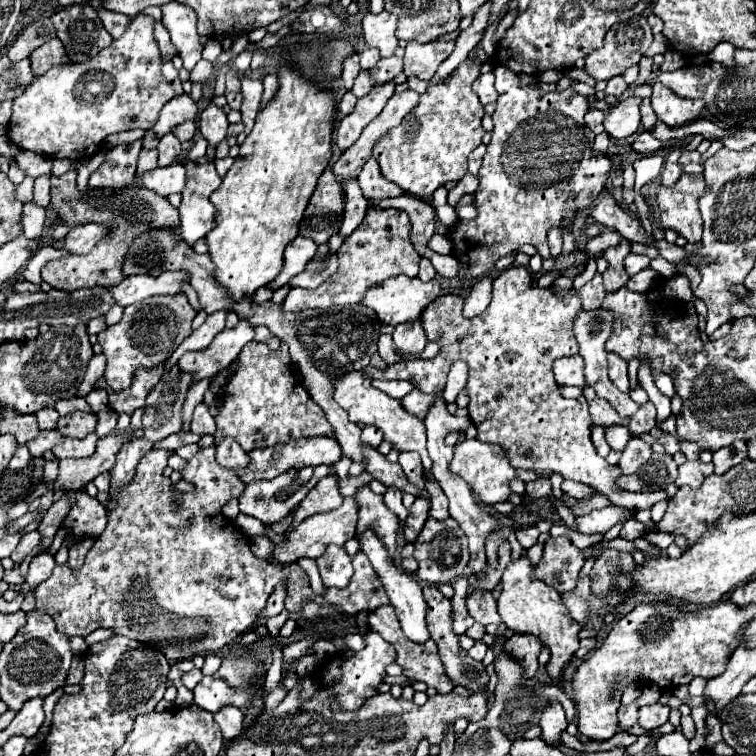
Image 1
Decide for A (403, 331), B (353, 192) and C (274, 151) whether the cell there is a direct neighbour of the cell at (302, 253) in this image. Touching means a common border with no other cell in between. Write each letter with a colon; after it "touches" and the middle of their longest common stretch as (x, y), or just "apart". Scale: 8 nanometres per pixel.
A: apart
B: apart
C: touches (283, 261)

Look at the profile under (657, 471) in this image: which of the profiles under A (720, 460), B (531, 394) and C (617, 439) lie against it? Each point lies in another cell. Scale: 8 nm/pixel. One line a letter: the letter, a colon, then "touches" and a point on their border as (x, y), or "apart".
A: apart
B: touches (635, 491)
C: apart

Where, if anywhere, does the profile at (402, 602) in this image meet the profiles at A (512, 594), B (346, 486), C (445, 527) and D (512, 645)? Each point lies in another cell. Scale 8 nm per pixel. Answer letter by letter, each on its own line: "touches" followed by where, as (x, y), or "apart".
A: apart
B: apart
C: touches (417, 579)
D: apart

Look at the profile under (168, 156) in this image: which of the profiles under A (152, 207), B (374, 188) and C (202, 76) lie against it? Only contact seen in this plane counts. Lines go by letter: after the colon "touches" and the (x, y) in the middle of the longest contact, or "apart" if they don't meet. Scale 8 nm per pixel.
A: apart
B: apart
C: apart

